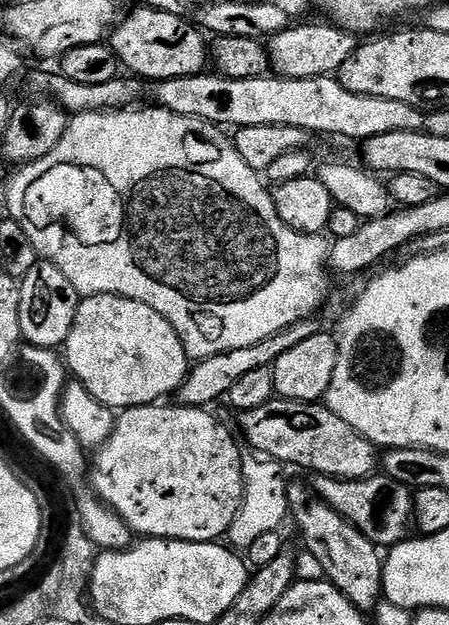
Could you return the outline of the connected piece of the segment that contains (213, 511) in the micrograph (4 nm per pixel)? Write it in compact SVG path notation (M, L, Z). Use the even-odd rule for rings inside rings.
M169 403L137 405L118 416L111 439L92 454L87 469L88 484L93 484L92 492L142 538L217 541L228 534L244 499L242 446L236 436L229 434L228 427L220 425L209 411L189 409L180 403L165 404Z

